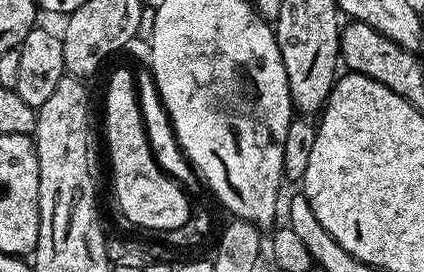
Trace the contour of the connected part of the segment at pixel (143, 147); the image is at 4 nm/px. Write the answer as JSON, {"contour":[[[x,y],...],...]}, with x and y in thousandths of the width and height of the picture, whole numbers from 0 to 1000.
{"contour":[[[283,250],[257,287],[255,342],[245,353],[245,456],[255,467],[255,588],[264,599],[264,676],[274,688],[274,735],[283,746],[285,787],[307,820],[351,838],[358,860],[429,835],[446,805],[448,721],[377,614],[358,563],[309,261],[302,268]]]}

